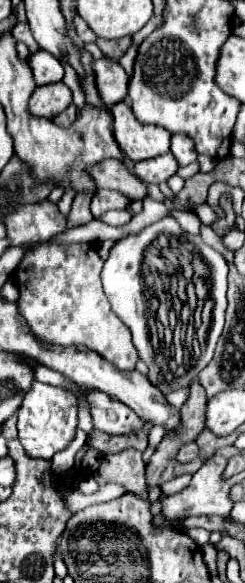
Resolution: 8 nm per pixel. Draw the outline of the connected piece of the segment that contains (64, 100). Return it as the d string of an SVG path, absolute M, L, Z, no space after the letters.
M64 83L40 85L30 97L30 113L52 119L68 109L72 103L72 91Z

